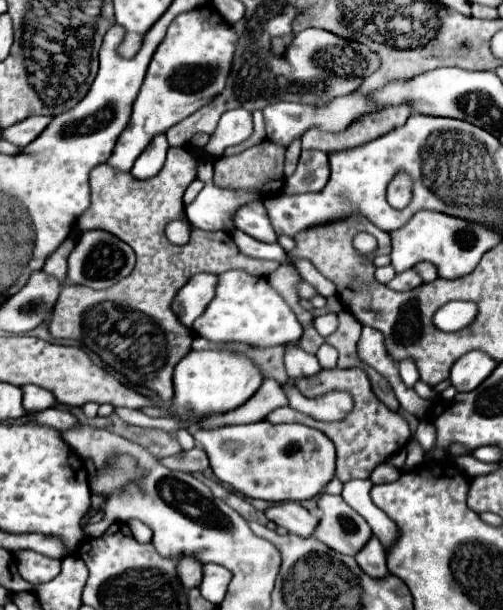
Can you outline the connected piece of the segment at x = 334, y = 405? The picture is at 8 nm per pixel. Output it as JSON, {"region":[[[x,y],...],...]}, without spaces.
{"region":[[[285,385],[283,389],[289,397],[289,405],[295,411],[303,411],[305,415],[309,415],[317,421],[341,421],[353,409],[353,399],[347,391],[329,391],[325,395],[307,399],[293,387]]]}

